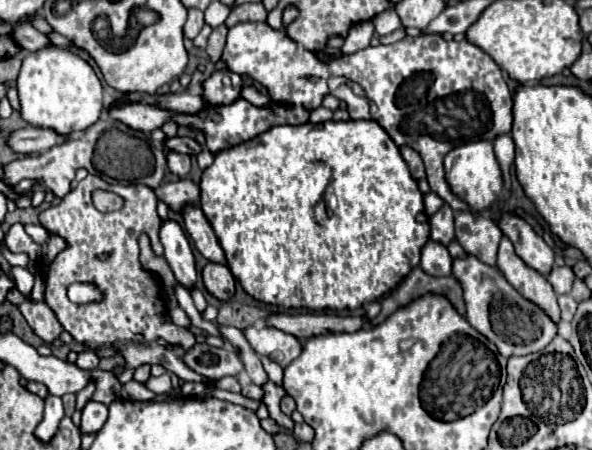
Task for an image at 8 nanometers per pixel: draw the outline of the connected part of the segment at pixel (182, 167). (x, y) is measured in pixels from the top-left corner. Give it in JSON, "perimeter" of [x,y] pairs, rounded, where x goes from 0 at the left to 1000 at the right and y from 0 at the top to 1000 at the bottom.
{"perimeter":[[[282,340],[282,367],[285,367],[289,384],[296,384],[302,393],[313,393],[323,376],[323,349],[306,344],[306,340]]]}

